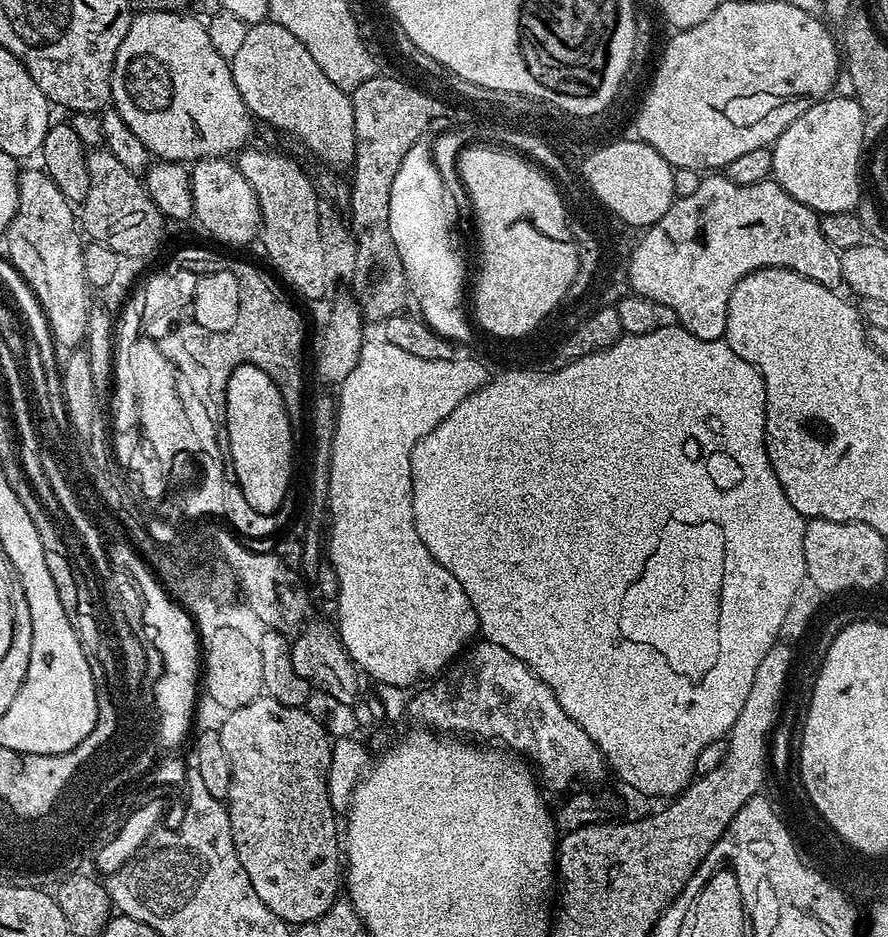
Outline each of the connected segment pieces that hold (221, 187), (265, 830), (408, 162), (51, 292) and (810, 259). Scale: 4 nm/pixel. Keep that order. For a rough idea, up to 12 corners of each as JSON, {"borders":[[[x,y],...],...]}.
{"borders":[[[228,158],[190,168],[195,219],[224,244],[260,230],[258,198]],[[267,694],[218,725],[238,862],[335,852],[333,741]],[[432,146],[390,186],[390,238],[439,336],[471,338],[460,208]],[[20,173],[6,259],[57,349],[85,343],[90,285],[74,205]],[[705,175],[645,232],[631,291],[718,340],[759,268],[833,290],[820,216]]]}

